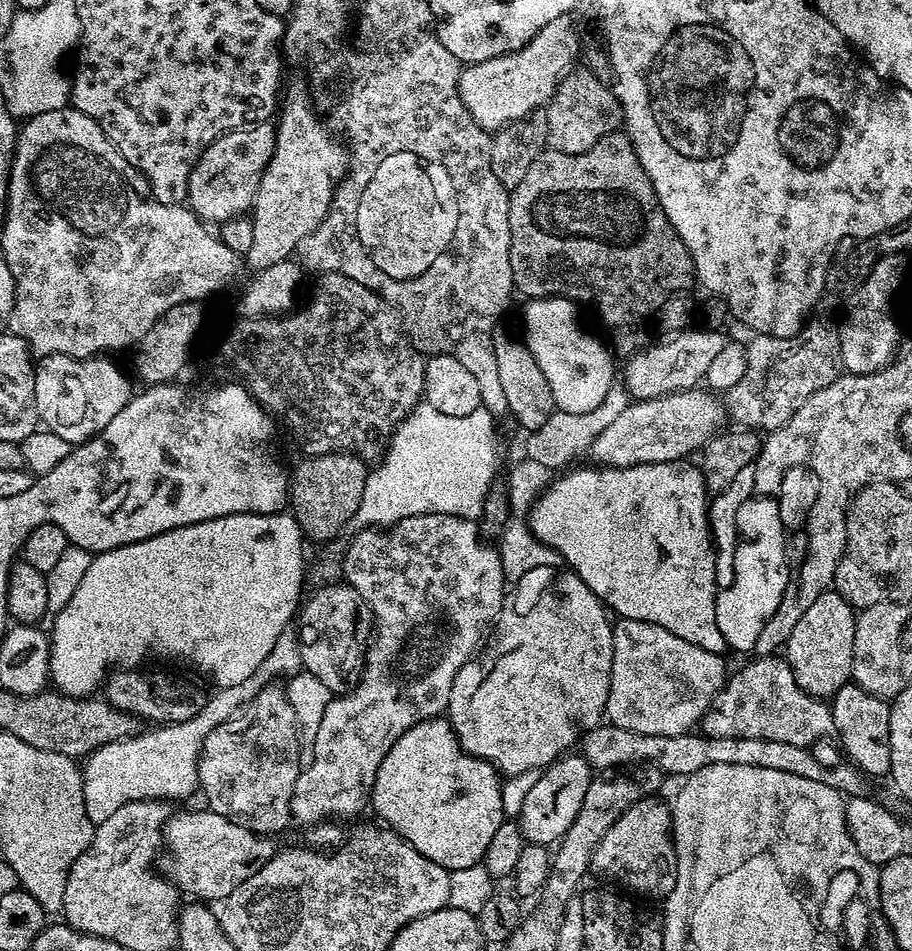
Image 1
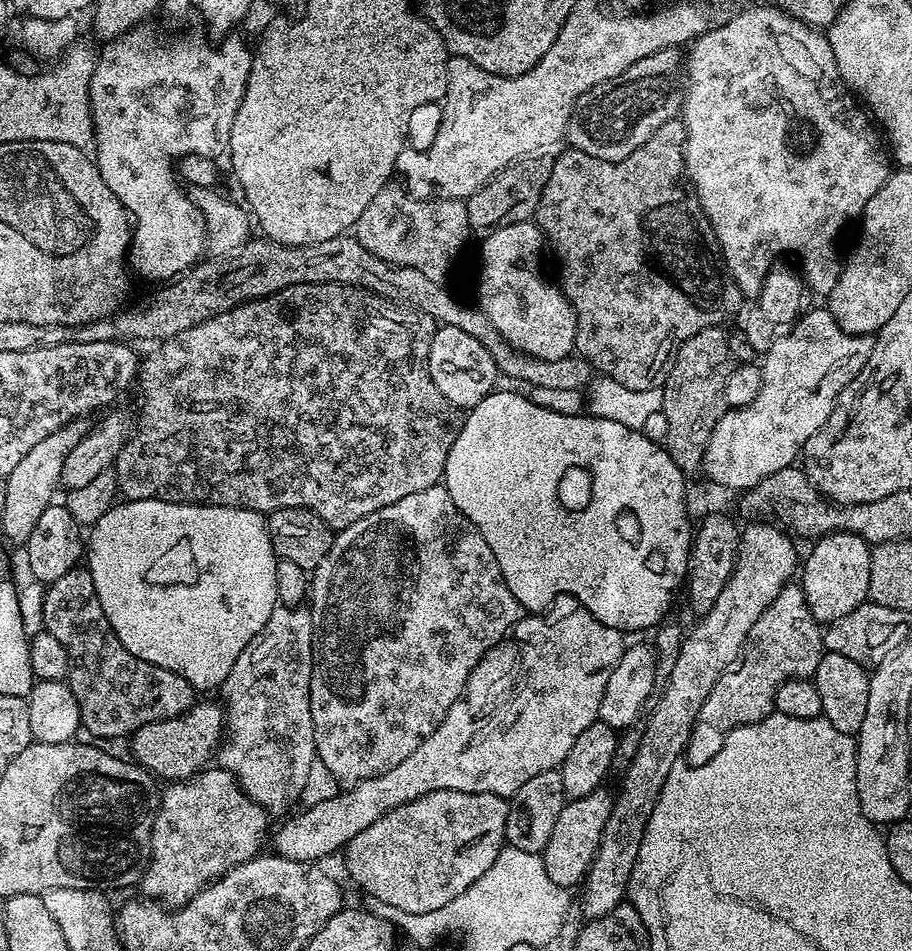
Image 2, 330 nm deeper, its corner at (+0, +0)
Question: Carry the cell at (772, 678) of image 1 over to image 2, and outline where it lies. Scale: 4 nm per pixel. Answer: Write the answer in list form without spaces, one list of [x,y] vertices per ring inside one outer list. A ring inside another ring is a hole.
[[[789,583],[762,610],[762,618],[750,626],[740,659],[720,675],[710,690],[710,698],[702,702],[694,722],[692,736],[686,749],[687,763],[705,764],[722,750],[728,732],[738,726],[753,724],[772,715],[774,694],[787,680],[807,680],[815,677],[818,662],[824,656],[824,638],[821,625],[810,614],[810,606],[799,583]]]

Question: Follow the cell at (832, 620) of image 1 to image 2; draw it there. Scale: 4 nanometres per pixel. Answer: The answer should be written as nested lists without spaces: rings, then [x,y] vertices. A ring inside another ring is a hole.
[[[832,532],[819,537],[813,544],[816,545],[809,550],[808,557],[805,560],[803,557],[798,583],[804,589],[804,597],[816,623],[827,626],[846,618],[850,610],[868,600],[872,548],[865,540],[858,538],[858,534],[849,532]]]

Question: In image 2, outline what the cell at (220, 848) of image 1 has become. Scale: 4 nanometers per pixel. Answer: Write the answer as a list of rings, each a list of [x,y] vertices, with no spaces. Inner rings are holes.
[[[434,790],[414,802],[406,802],[378,818],[362,834],[354,834],[342,849],[344,868],[380,904],[397,908],[400,914],[430,914],[430,910],[442,910],[446,902],[454,902],[462,890],[474,886],[490,866],[494,858],[506,846],[506,814],[508,800],[485,792],[459,792],[458,790]]]

